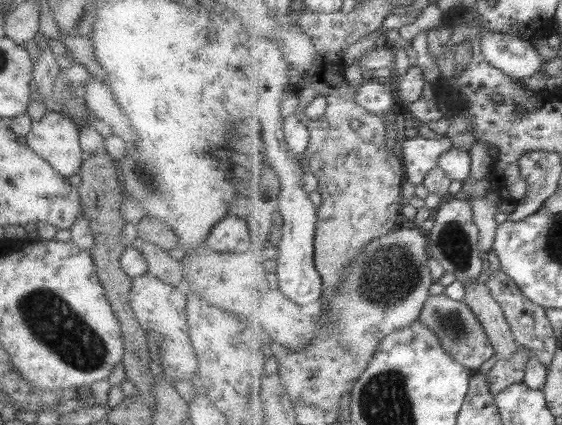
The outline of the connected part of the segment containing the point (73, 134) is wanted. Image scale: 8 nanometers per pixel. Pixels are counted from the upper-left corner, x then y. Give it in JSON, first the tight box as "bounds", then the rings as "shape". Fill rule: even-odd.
{"bounds":[25,111,86,178],"shape":[[[48,111],[39,121],[32,121],[31,130],[25,136],[26,145],[39,154],[59,174],[69,178],[80,174],[86,155],[80,146],[80,123],[63,112]]]}

